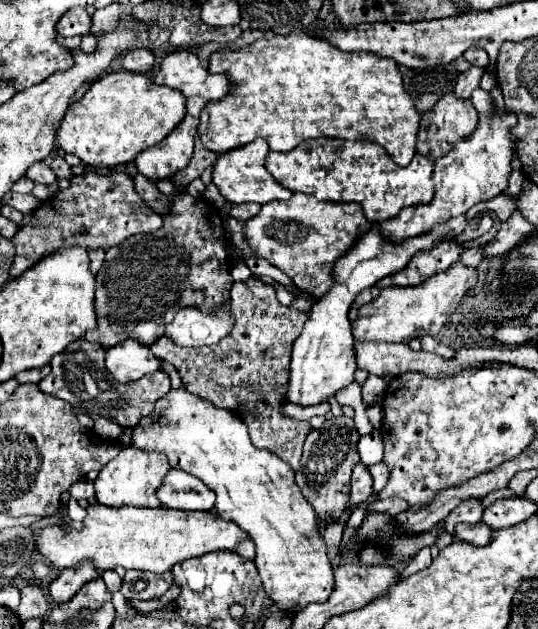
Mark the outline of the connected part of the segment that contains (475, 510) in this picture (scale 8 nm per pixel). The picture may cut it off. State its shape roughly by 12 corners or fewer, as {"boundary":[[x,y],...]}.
{"boundary":[[478,498],[460,502],[446,518],[446,532],[458,522],[480,522]]}

